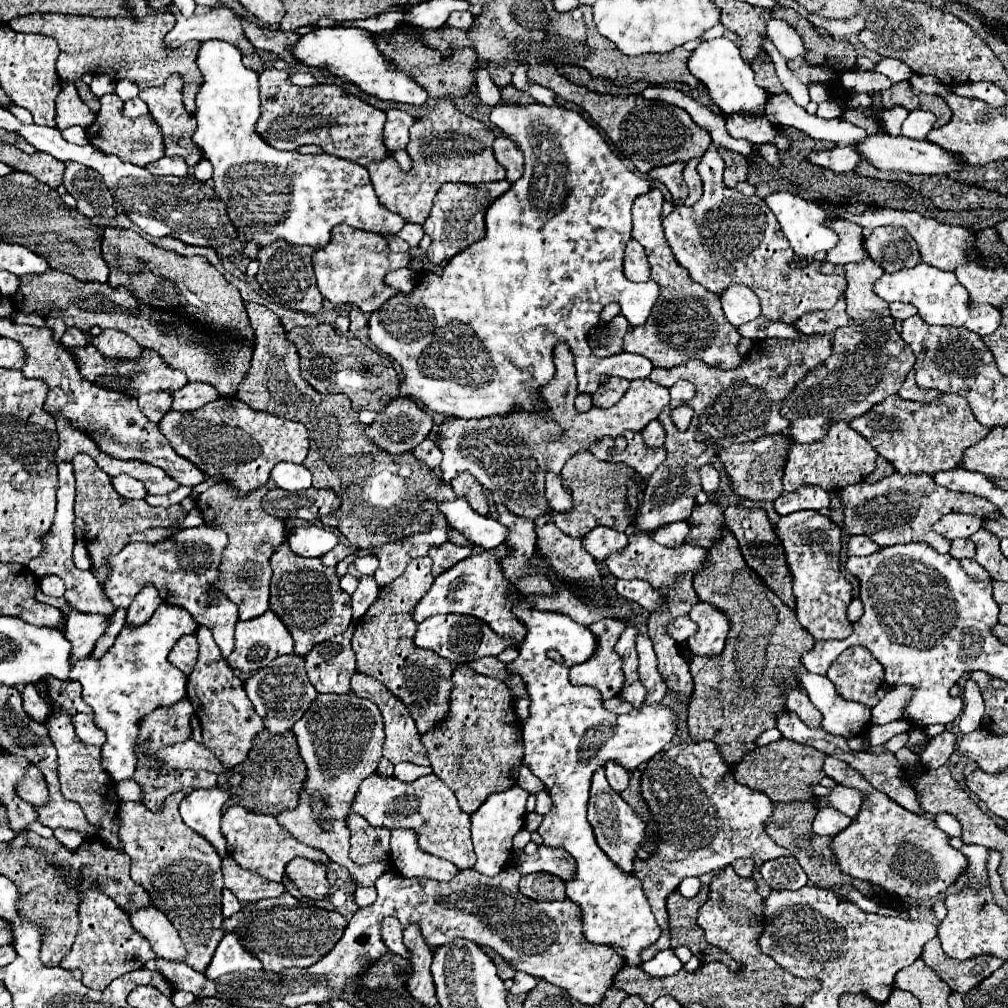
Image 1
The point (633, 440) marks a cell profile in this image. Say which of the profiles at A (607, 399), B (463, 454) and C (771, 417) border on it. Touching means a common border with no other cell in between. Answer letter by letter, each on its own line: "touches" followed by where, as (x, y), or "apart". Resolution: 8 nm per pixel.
A: apart
B: touches (632, 431)
C: touches (662, 462)

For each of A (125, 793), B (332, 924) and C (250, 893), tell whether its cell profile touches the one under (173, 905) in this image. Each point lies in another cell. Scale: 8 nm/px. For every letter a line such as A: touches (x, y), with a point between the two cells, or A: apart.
A: touches (132, 801)
B: touches (223, 927)
C: touches (222, 873)

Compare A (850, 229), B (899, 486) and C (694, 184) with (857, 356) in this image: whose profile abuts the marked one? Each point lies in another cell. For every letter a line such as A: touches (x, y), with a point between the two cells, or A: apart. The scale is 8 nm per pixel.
A: touches (856, 262)
B: apart
C: apart

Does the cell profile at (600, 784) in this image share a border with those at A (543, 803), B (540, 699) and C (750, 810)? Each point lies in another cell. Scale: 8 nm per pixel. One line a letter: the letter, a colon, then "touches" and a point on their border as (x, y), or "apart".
A: apart
B: touches (594, 832)
C: touches (633, 864)

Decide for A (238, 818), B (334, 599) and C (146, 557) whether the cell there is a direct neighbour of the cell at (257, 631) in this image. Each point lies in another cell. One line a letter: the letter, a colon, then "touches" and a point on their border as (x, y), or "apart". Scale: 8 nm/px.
A: apart
B: touches (285, 626)
C: touches (234, 638)

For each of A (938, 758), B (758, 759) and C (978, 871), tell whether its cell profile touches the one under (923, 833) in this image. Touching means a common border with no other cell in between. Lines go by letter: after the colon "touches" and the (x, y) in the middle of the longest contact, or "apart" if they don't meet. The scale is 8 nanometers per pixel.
A: apart
B: touches (822, 765)
C: touches (966, 857)

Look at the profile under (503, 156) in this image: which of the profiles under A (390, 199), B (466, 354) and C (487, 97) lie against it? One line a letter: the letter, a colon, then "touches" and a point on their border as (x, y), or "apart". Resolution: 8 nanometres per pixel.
A: touches (496, 159)
B: touches (523, 157)
C: apart

